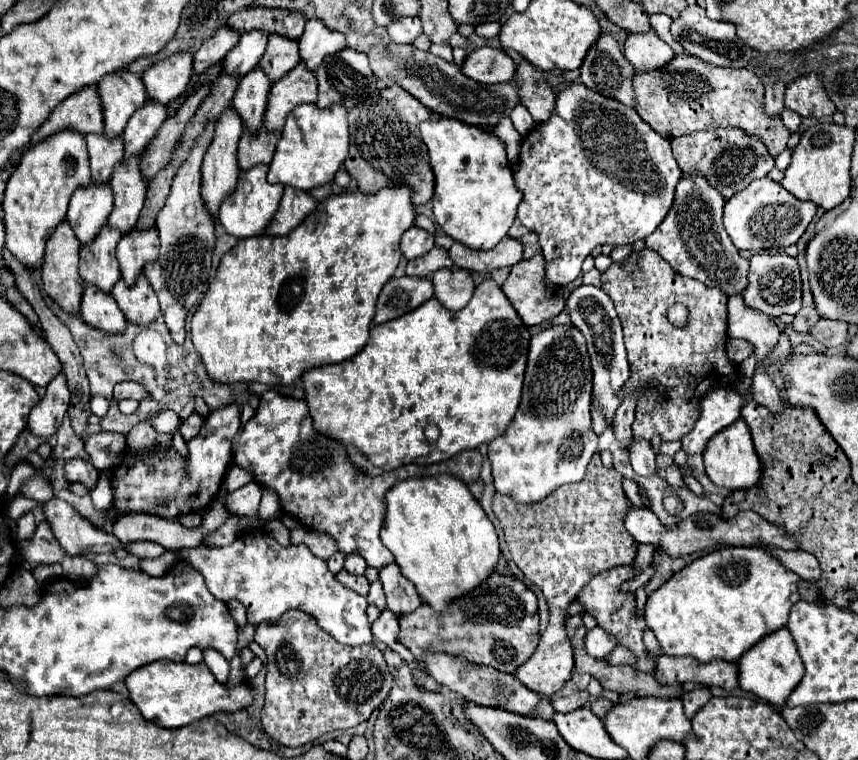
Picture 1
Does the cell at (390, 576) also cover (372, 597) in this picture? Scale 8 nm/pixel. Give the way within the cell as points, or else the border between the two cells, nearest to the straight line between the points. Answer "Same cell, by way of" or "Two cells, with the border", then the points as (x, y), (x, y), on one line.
Two cells, with the border (378, 579), (381, 581), (381, 584), (383, 585), (385, 591), (388, 609)

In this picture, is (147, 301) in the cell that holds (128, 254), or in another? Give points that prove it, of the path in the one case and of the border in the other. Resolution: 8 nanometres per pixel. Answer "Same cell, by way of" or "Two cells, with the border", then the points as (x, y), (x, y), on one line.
Two cells, with the border (122, 279), (127, 283), (127, 286), (134, 286), (137, 283), (139, 276), (144, 275)

